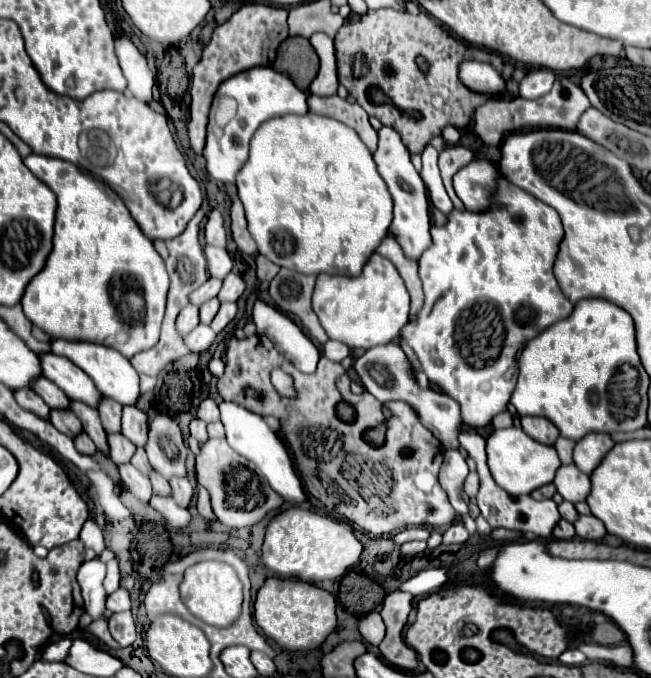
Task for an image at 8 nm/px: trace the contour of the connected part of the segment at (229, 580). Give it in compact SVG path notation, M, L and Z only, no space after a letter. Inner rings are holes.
M201 561L185 571L183 583L181 583L181 601L187 605L187 609L205 621L207 625L233 625L237 619L237 613L241 613L243 593L241 593L241 581L237 579L237 573L231 565L219 563L219 561Z

